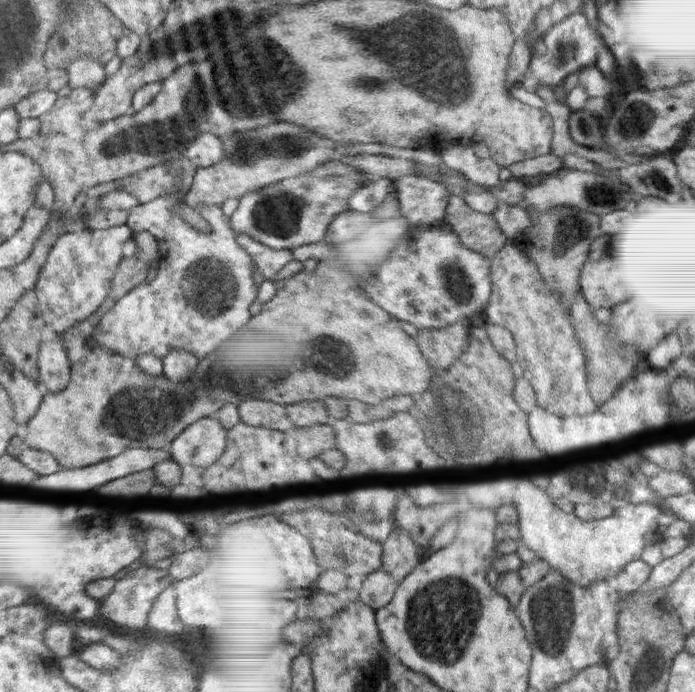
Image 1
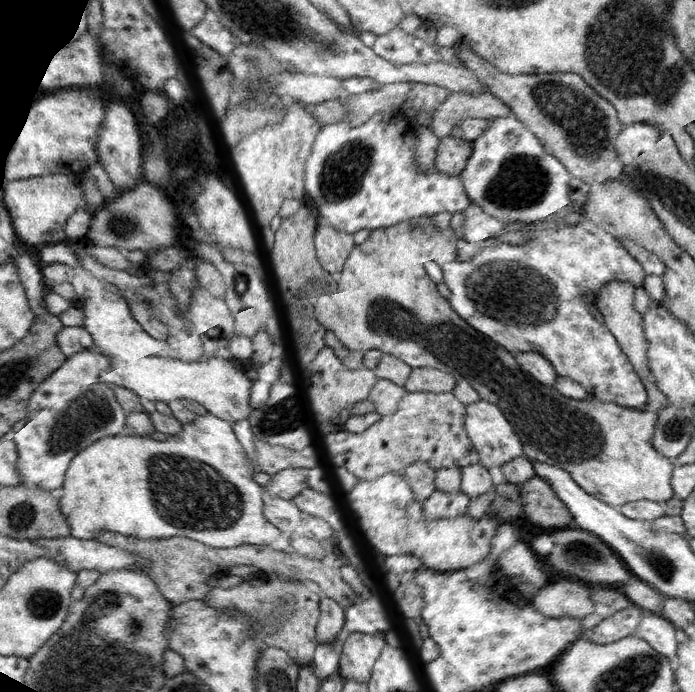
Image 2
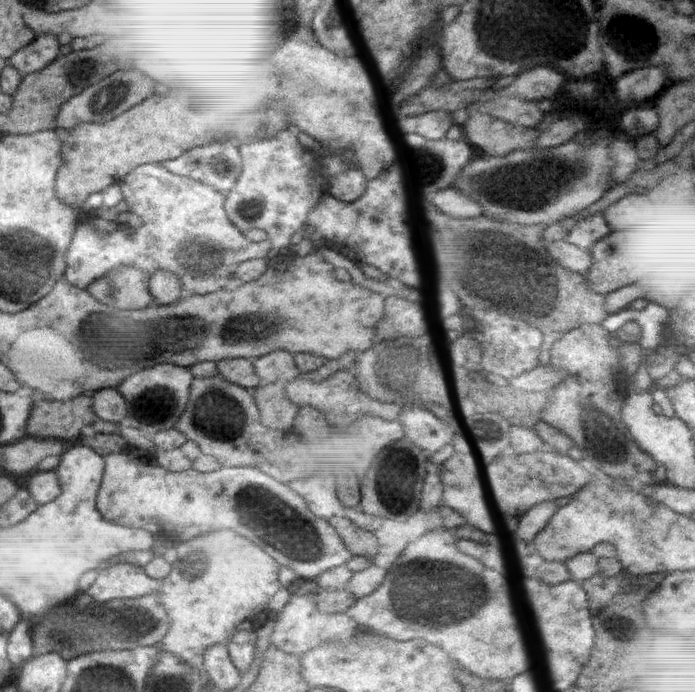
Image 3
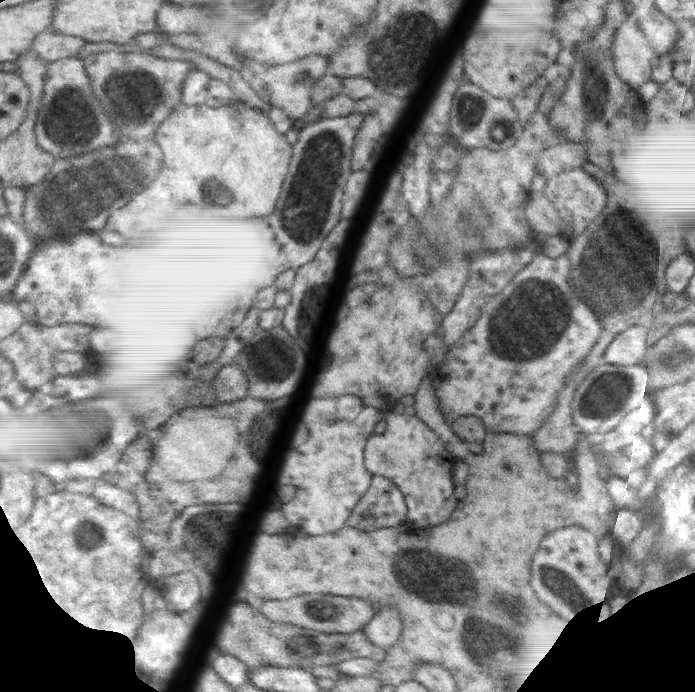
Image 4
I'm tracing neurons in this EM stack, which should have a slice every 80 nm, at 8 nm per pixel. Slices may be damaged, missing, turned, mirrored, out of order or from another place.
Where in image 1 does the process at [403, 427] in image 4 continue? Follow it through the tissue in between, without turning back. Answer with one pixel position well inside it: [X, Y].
[292, 214]

